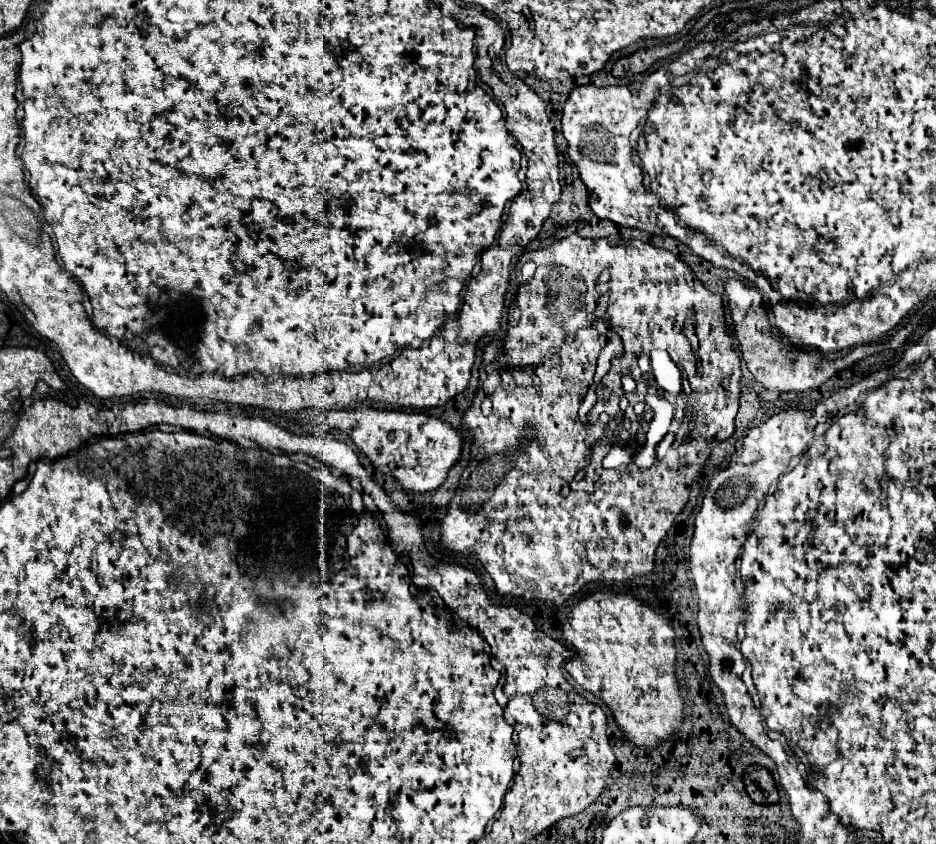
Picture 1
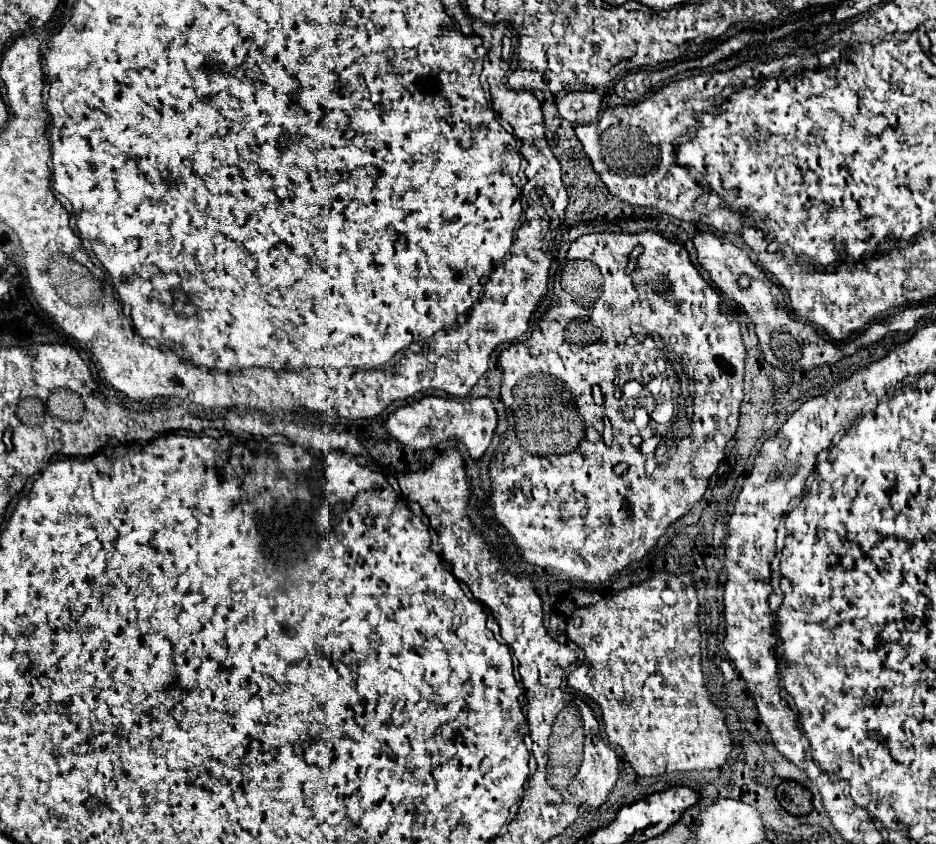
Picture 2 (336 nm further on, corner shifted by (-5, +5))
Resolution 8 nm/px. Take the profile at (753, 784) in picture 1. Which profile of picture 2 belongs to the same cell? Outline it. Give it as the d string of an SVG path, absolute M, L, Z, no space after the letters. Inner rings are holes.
M783 780L777 786L777 800L783 808L787 808L787 812L793 814L807 814L811 810L811 802L809 796L803 796L803 786L791 780Z

